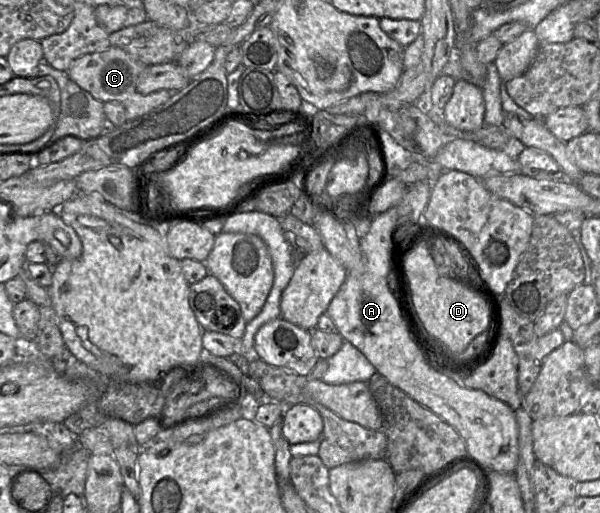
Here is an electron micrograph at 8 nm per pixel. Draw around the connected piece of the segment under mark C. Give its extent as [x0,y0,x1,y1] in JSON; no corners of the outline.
[67,46,172,121]

